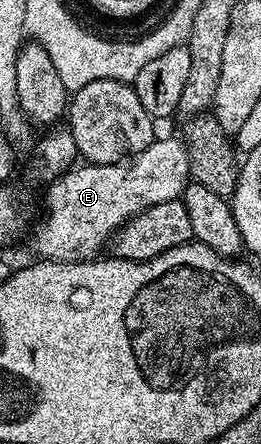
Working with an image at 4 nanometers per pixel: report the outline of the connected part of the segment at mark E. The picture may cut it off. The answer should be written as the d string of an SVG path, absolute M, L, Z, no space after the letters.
M177 136L158 137L128 165L78 165L48 183L49 195L45 202L49 205L49 215L37 230L37 250L41 253L38 255L54 262L85 262L85 254L91 258L99 254L100 246L107 242L106 231L117 230L134 215L150 210L155 204L181 198L190 181L188 152Z

